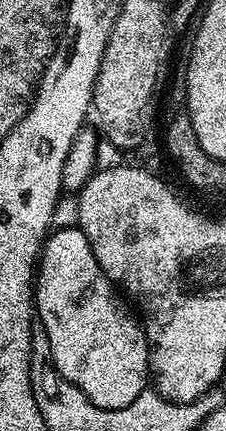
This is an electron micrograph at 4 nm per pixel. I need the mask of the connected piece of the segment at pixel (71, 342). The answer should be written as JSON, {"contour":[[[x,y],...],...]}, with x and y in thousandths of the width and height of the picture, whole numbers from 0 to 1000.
{"contour":[[[239,531],[208,548],[159,617],[150,703],[164,742],[212,777],[221,828],[239,838],[248,861],[270,875],[301,879],[301,889],[354,898],[354,907],[372,907],[372,916],[389,916],[389,926],[425,935],[425,944],[544,949],[655,900],[664,807],[646,794],[646,770],[628,766],[624,742],[531,687],[504,654],[469,645],[442,610],[425,610],[425,592],[407,592],[407,573],[358,531]]]}

